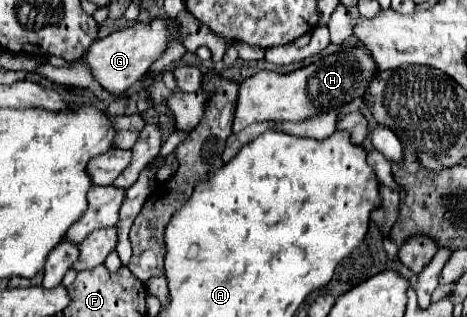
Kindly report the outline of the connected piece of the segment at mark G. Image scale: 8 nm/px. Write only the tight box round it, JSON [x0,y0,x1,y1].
[82,20,168,94]

